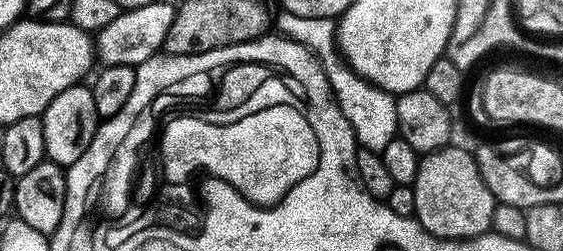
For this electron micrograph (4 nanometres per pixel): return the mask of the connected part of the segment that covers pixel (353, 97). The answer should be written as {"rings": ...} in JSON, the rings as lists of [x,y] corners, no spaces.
{"rings":[[[282,17],[280,33],[286,38],[293,39],[312,50],[320,59],[321,67],[329,78],[333,93],[337,100],[337,107],[347,116],[357,137],[357,145],[363,150],[381,151],[391,144],[391,140],[398,137],[397,133],[397,99],[387,90],[380,90],[372,82],[366,82],[349,69],[344,61],[339,59],[335,51],[335,22],[331,18],[295,18]]]}

